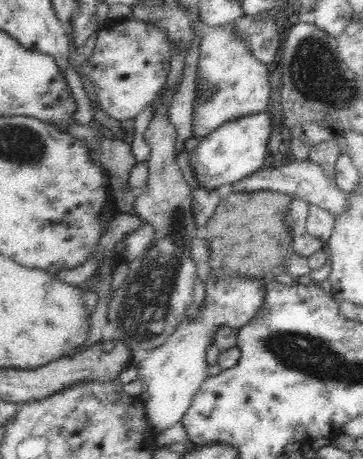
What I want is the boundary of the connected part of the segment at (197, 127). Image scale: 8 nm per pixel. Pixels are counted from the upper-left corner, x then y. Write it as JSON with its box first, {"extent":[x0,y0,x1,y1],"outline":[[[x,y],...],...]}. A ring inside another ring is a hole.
{"extent":[192,24,269,138],"outline":[[[231,24],[213,26],[200,41],[195,98],[192,102],[192,135],[204,138],[228,121],[263,112],[269,101],[267,67],[247,50]]]}

